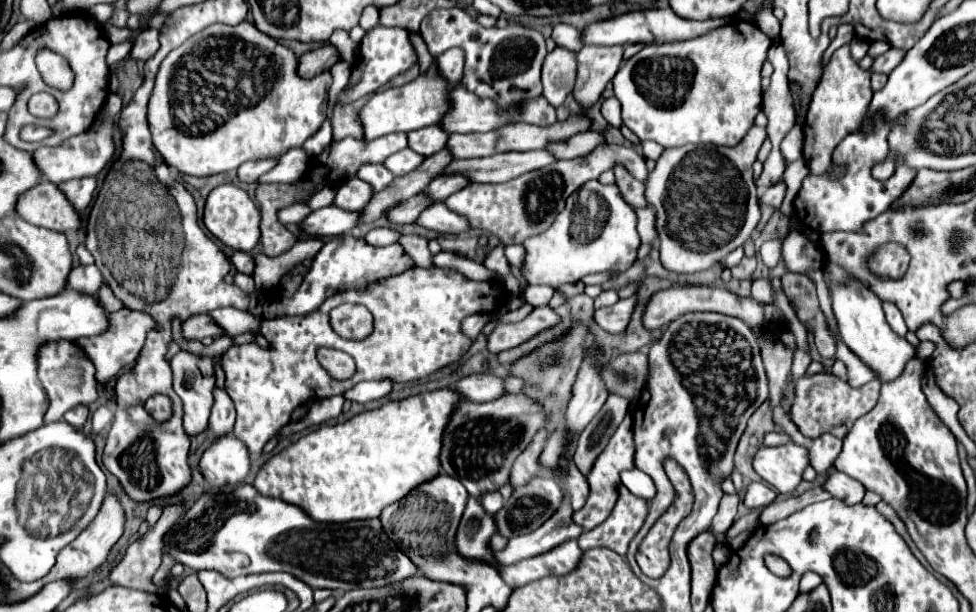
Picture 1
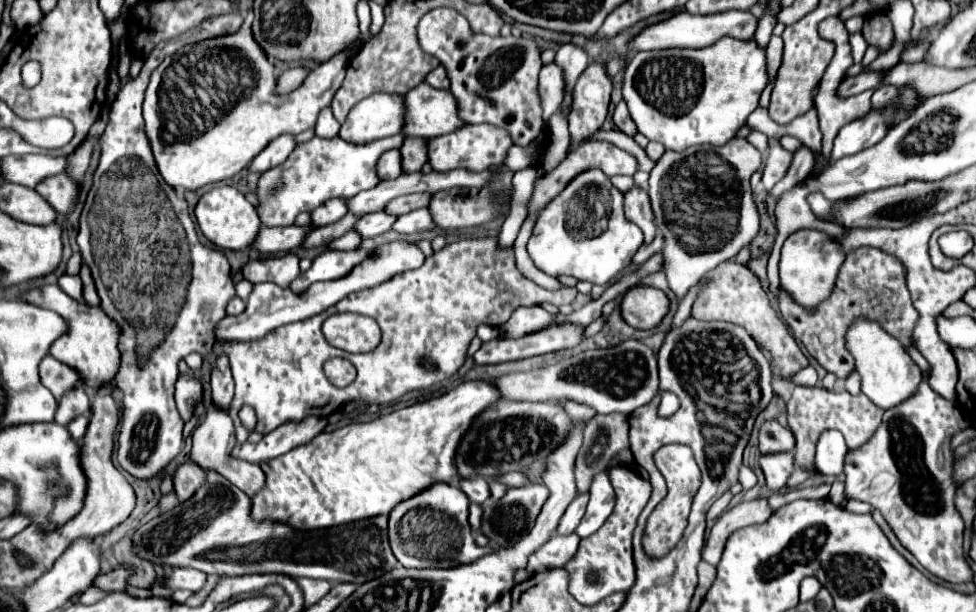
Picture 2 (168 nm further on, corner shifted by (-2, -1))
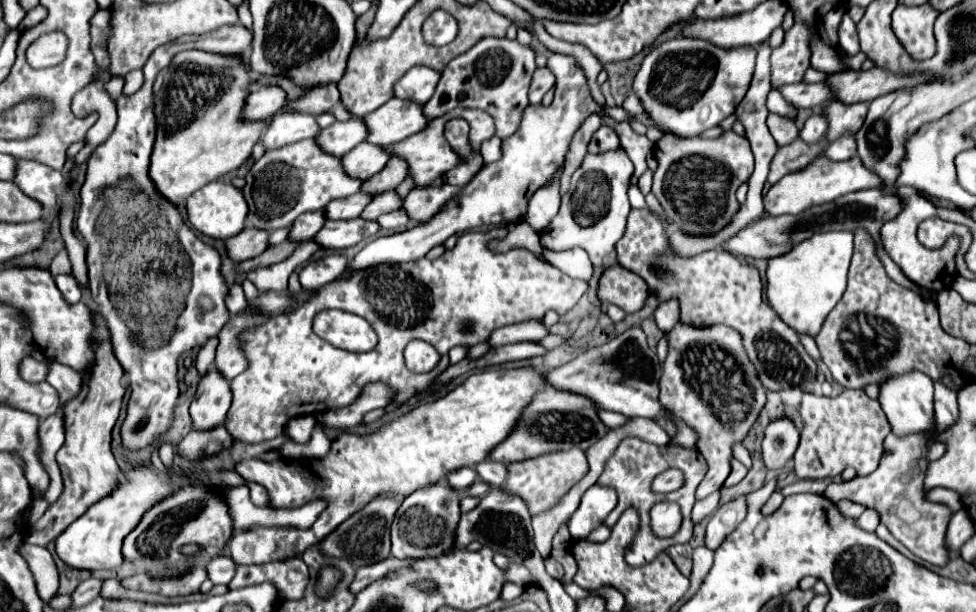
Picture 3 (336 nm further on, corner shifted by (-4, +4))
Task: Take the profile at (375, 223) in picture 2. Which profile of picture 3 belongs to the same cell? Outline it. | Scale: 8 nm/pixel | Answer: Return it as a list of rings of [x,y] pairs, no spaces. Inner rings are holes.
[[[360,217],[352,221],[326,221],[314,235],[314,241],[324,249],[346,249],[360,243],[366,237],[376,235],[380,225],[376,221],[364,221]]]

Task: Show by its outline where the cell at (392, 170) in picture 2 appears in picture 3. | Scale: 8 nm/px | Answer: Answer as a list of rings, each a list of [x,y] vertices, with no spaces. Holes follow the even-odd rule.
[[[362,143],[362,145],[356,145],[352,151],[348,151],[340,161],[342,161],[344,173],[348,173],[350,177],[366,181],[368,177],[372,177],[380,169],[384,169],[388,159],[390,157],[382,147]]]

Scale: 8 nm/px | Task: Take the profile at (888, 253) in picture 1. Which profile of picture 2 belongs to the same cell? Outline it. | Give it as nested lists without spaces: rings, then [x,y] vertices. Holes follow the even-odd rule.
[[[870,246],[846,256],[844,270],[838,272],[832,294],[816,308],[796,304],[784,288],[778,290],[778,308],[784,322],[792,328],[796,340],[806,346],[810,356],[814,356],[820,366],[834,372],[838,380],[844,380],[854,370],[854,358],[850,358],[850,352],[846,350],[844,334],[846,326],[856,318],[856,312],[882,322],[886,332],[896,336],[902,346],[910,344],[910,330],[914,330],[914,322],[918,320],[918,312],[914,310],[906,288],[906,266],[896,256]]]

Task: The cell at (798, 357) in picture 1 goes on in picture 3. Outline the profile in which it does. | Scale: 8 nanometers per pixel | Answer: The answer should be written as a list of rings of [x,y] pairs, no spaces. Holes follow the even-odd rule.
[[[632,209],[622,239],[616,243],[618,263],[640,275],[648,291],[656,295],[660,303],[678,299],[680,321],[706,327],[706,325],[728,325],[742,335],[742,345],[748,359],[752,361],[760,383],[766,391],[782,391],[782,381],[788,387],[796,387],[804,393],[814,393],[814,381],[818,367],[800,343],[798,333],[780,321],[772,313],[764,297],[764,287],[758,271],[752,265],[744,265],[738,257],[720,249],[704,251],[692,257],[680,257],[668,249],[668,235],[662,223],[642,209]]]

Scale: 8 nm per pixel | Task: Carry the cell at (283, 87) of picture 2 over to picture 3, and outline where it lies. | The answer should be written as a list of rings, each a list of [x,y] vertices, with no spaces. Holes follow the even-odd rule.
[[[260,87],[246,99],[240,117],[244,121],[268,121],[284,105],[284,91],[280,87]]]

